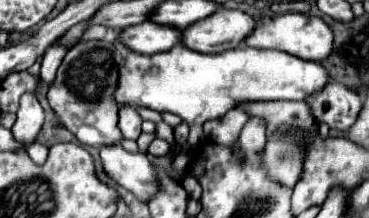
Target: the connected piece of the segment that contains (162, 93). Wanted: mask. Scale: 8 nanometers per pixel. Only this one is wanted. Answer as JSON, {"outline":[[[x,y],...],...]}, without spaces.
{"outline":[[[182,44],[174,46],[172,50],[158,52],[158,54],[138,54],[130,52],[126,62],[120,70],[116,102],[118,104],[138,104],[148,106],[156,112],[172,112],[178,114],[190,126],[188,142],[192,146],[200,144],[202,140],[202,124],[206,120],[220,118],[228,110],[236,108],[238,102],[246,100],[306,100],[314,92],[322,90],[330,82],[326,68],[314,60],[302,60],[292,54],[284,54],[280,50],[264,50],[264,48],[234,48],[220,54],[200,54]]]}

